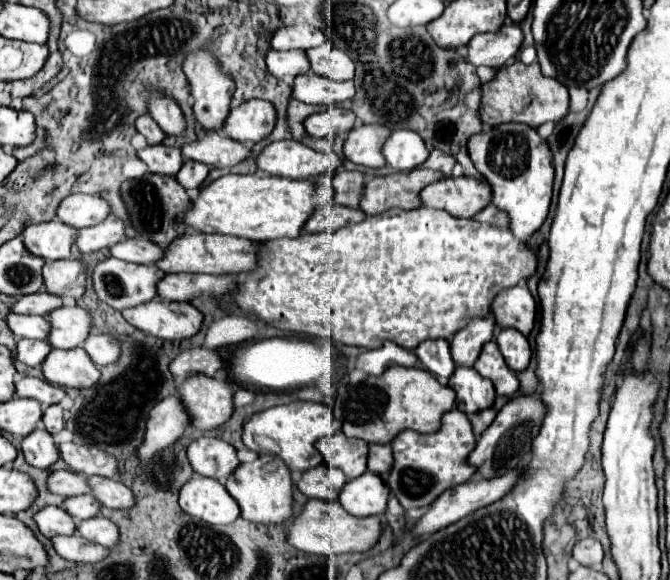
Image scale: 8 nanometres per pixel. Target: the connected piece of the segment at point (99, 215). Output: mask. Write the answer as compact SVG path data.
M73 194L61 200L57 206L57 218L73 228L87 228L103 222L111 212L109 204L99 196Z

